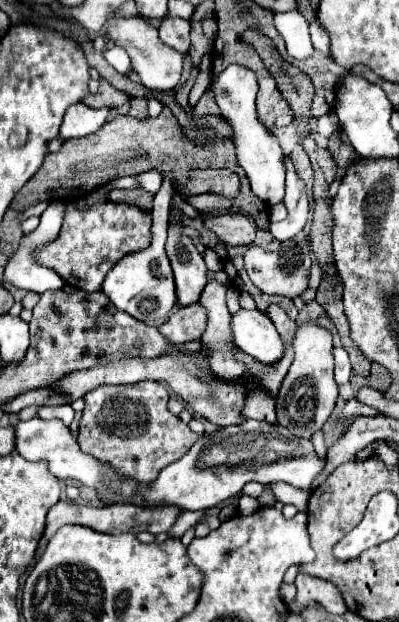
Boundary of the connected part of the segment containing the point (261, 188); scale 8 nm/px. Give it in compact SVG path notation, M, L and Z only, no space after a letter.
M229 66L211 80L211 88L219 90L219 108L225 120L233 126L233 144L237 148L239 166L247 172L251 182L251 190L269 206L283 202L285 198L285 164L283 164L283 150L277 138L267 132L267 128L257 120L255 114L255 94L257 94L257 78L245 66Z

